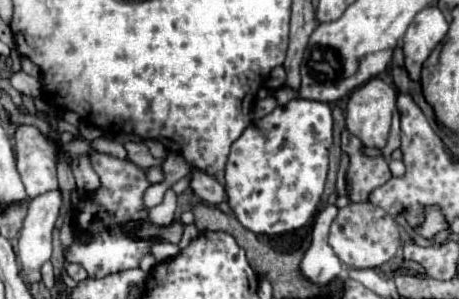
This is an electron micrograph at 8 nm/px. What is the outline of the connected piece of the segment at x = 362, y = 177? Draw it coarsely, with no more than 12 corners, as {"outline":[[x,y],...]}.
{"outline":[[347,130],[341,150],[349,156],[345,176],[349,202],[391,178],[383,156],[363,154],[361,140]]}

